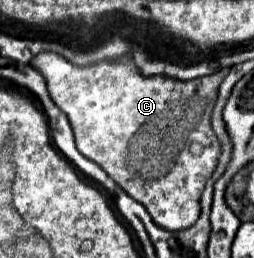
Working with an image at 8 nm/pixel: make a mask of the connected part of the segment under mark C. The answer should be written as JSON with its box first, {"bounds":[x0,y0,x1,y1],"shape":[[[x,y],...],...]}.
{"bounds":[34,53,228,231],"shape":[[[40,53],[34,67],[46,77],[50,97],[66,113],[78,151],[98,163],[132,199],[142,203],[154,223],[182,231],[198,219],[198,197],[216,169],[220,143],[210,127],[216,93],[228,69],[198,81],[138,77],[130,57],[76,67],[56,53]]]}

